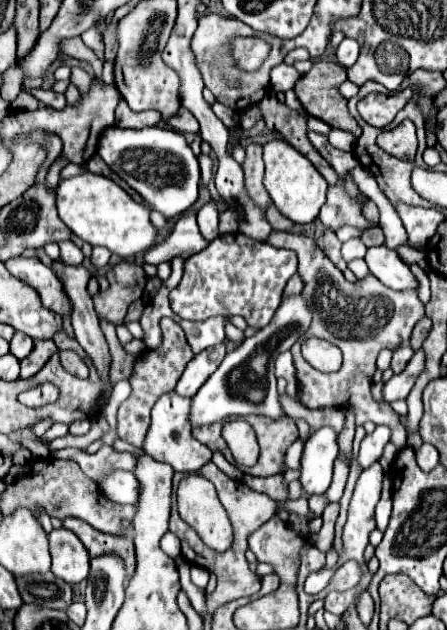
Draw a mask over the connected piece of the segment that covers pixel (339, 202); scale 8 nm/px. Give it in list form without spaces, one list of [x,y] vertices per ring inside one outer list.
[[[329,186],[327,202],[319,212],[319,220],[333,232],[337,232],[341,226],[355,226],[359,230],[377,226],[377,222],[371,222],[363,216],[361,206],[345,192],[343,186]]]

